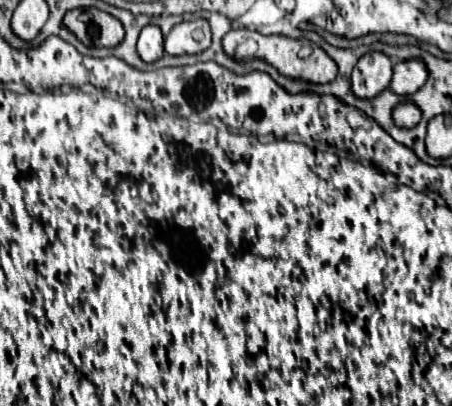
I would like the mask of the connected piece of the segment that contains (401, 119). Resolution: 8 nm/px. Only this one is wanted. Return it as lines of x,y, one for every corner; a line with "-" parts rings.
403,101
393,109
393,119
397,127
415,127
421,121
421,111
415,103

